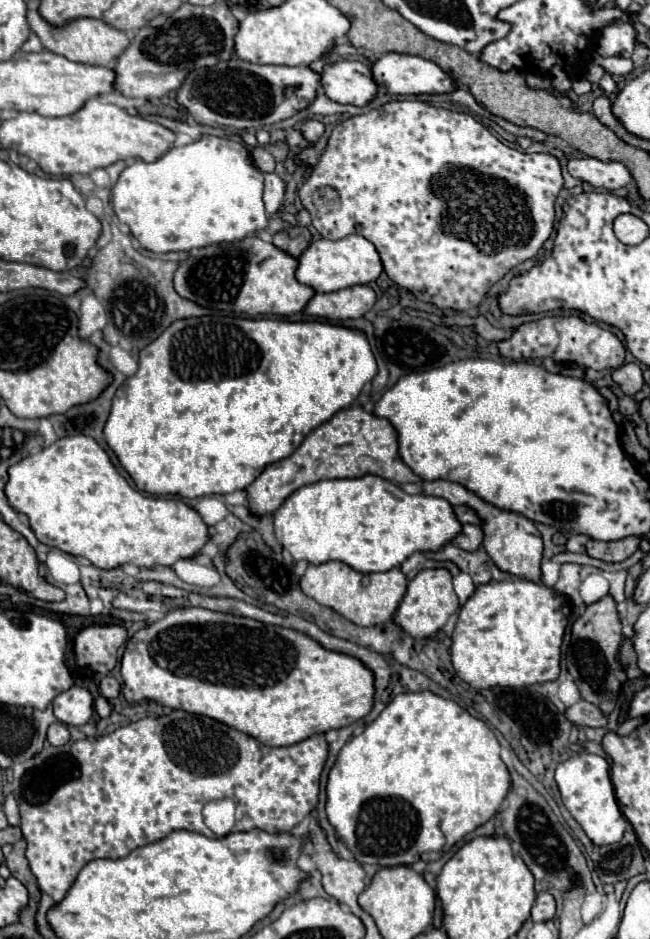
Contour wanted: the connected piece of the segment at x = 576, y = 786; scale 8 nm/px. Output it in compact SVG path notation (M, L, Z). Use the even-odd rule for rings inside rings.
M589 752L575 754L573 758L561 762L555 768L555 782L559 786L565 808L571 812L571 816L579 822L579 826L595 844L615 844L623 838L623 832L629 822L619 810L609 776L609 762L603 756Z

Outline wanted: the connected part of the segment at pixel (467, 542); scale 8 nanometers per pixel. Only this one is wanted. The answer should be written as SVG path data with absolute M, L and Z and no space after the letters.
M465 524L461 534L455 538L455 544L467 552L475 552L475 548L479 548L481 542L483 542L483 528L473 524Z

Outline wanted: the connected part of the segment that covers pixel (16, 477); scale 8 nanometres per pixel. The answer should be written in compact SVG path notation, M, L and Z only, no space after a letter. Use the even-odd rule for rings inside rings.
M65 436L43 448L37 454L29 454L21 462L13 464L5 484L5 496L13 510L23 512L29 518L29 526L37 540L53 546L71 556L87 558L93 566L109 570L121 564L135 564L153 568L157 564L171 566L177 560L195 556L209 540L209 528L201 516L175 498L159 498L143 494L127 484L127 480L113 468L107 452L91 436Z

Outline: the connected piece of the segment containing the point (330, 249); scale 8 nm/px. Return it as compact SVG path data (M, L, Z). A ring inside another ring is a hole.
M347 236L341 240L315 240L307 246L307 250L299 256L297 266L297 280L305 286L311 286L315 292L337 292L355 284L369 284L377 280L377 276L383 272L381 258L375 250L375 246L363 238L363 236Z

